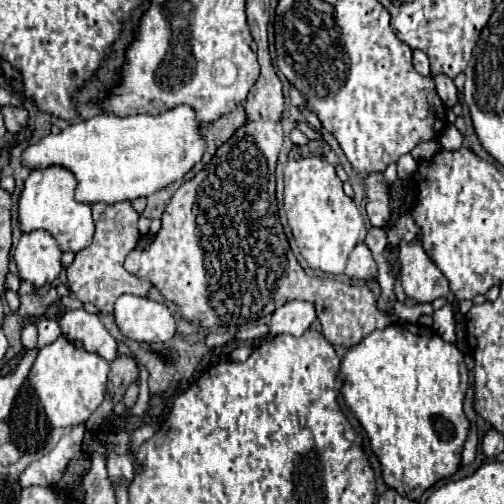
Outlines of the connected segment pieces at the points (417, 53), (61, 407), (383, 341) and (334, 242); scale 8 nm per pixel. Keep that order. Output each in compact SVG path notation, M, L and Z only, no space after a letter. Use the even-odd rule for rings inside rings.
M413 50L413 66L421 76L429 76L431 68L429 68L429 58L425 52L421 50Z
M59 336L57 342L45 346L39 352L29 372L29 386L37 390L49 424L53 428L71 428L85 422L103 402L107 374L109 362L103 360L103 356L99 356L97 352L87 352L85 348L77 348L65 336Z
M395 322L383 330L375 330L343 354L337 380L341 382L345 406L367 432L371 450L381 464L383 482L389 488L395 488L401 496L417 500L435 482L457 472L463 442L469 434L469 420L463 412L469 382L467 374L469 370L463 354L455 344L445 342L433 328L411 322Z
M309 156L285 164L285 212L301 256L313 270L343 274L351 250L365 240L367 228L353 200L343 192L335 168L323 158Z

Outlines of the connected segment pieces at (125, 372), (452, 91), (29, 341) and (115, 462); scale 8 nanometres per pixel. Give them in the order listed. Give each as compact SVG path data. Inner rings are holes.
M119 356L115 362L111 362L111 374L121 374L123 376L123 388L127 388L129 384L137 382L139 378L139 368L137 362L131 356Z
M443 74L435 76L433 80L435 80L435 88L437 88L437 94L443 100L443 104L447 108L453 108L457 104L457 88L455 88L453 80L449 76L443 76Z
M27 324L25 330L23 330L21 340L23 340L25 348L35 348L35 344L37 344L37 326L35 324Z
M111 454L109 460L107 460L107 472L109 472L109 480L117 480L117 478L127 478L131 480L133 478L133 462L131 458L125 454L125 456L117 456L117 454Z

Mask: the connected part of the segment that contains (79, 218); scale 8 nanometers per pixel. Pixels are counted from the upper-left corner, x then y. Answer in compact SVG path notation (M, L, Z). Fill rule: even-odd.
M49 166L43 170L33 170L23 186L23 192L19 196L17 206L17 220L21 232L33 232L33 230L45 230L51 236L55 236L61 252L79 252L87 248L93 240L93 218L91 218L91 206L81 204L73 198L77 180L71 172L67 172L61 166Z

